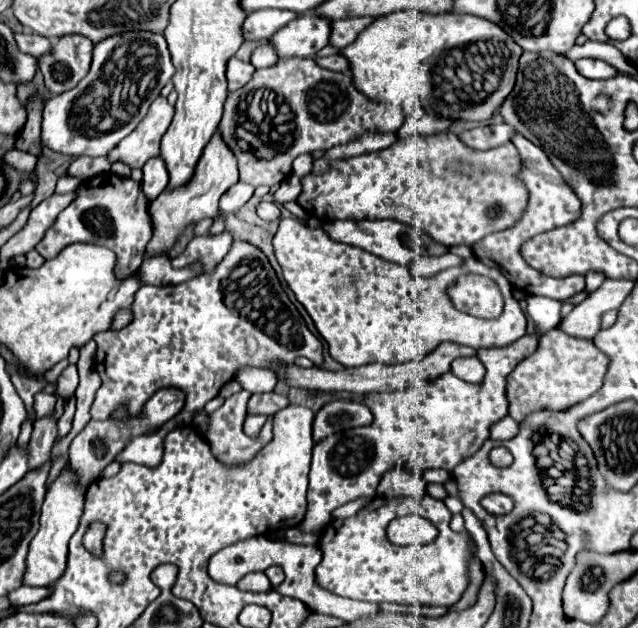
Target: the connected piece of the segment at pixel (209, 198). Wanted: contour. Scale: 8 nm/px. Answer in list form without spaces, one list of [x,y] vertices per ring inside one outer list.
[[[215,132],[215,136],[209,140],[209,144],[205,146],[197,166],[195,166],[195,174],[191,176],[191,180],[183,186],[175,186],[175,188],[165,188],[153,202],[151,202],[151,216],[153,216],[153,238],[145,248],[143,258],[153,258],[153,256],[167,256],[169,250],[177,244],[179,236],[183,234],[183,230],[189,224],[195,224],[203,218],[215,218],[219,212],[219,198],[221,194],[233,186],[239,180],[237,174],[237,160],[233,156],[233,152],[223,144],[219,132]]]

